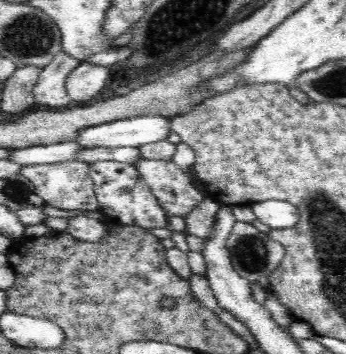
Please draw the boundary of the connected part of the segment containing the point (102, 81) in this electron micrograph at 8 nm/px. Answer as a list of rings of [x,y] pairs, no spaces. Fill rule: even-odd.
[[[81,62],[74,70],[70,71],[66,78],[66,88],[73,100],[73,104],[84,104],[96,100],[102,88],[106,86],[106,80],[110,72],[105,66]]]

